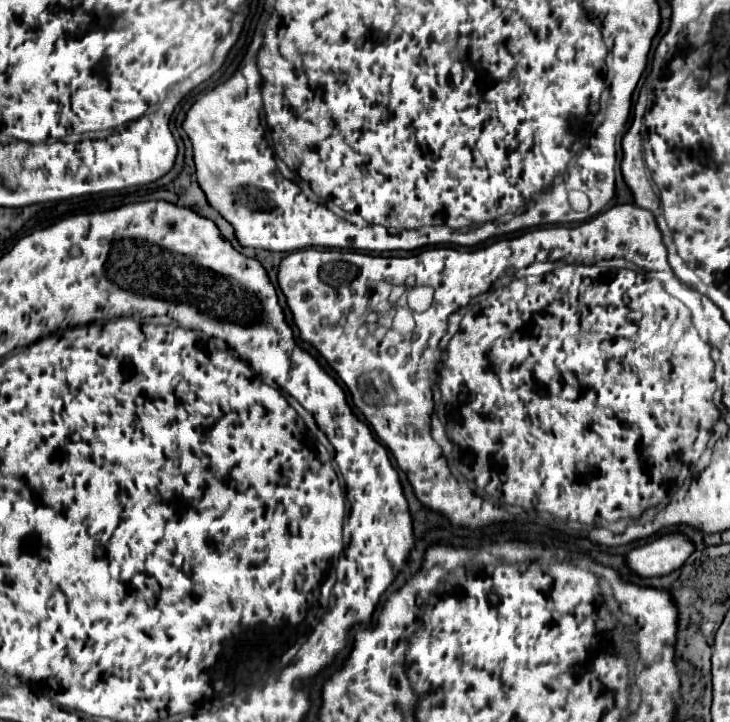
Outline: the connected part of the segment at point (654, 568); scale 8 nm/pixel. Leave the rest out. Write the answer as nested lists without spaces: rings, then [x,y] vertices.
[[[668,534],[650,544],[634,548],[626,556],[626,564],[634,574],[642,578],[666,576],[672,570],[680,568],[684,560],[692,554],[692,550],[692,542],[686,536]]]

